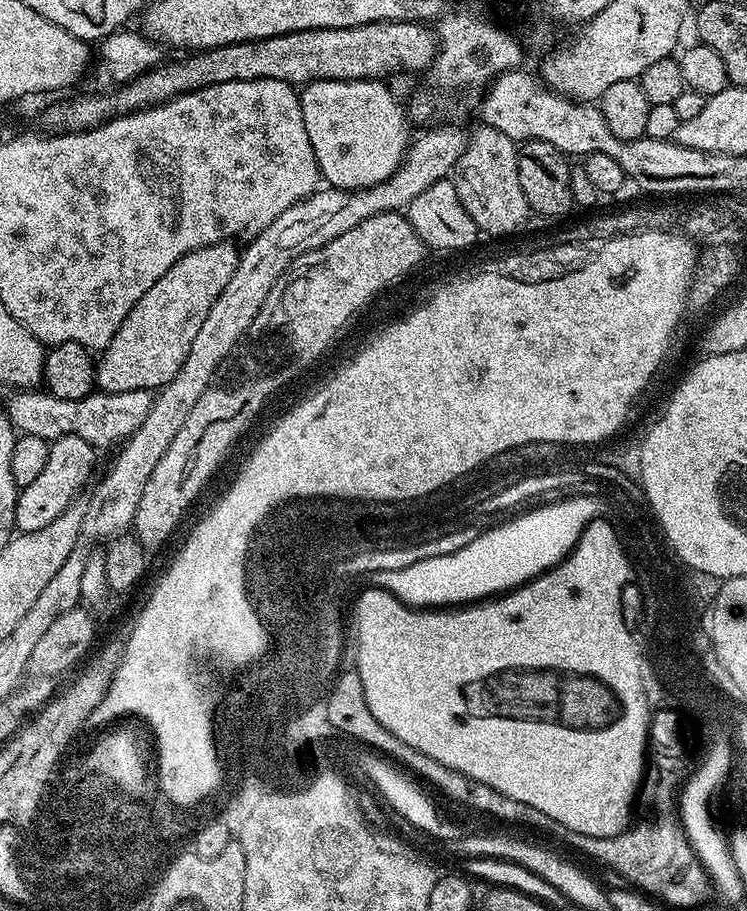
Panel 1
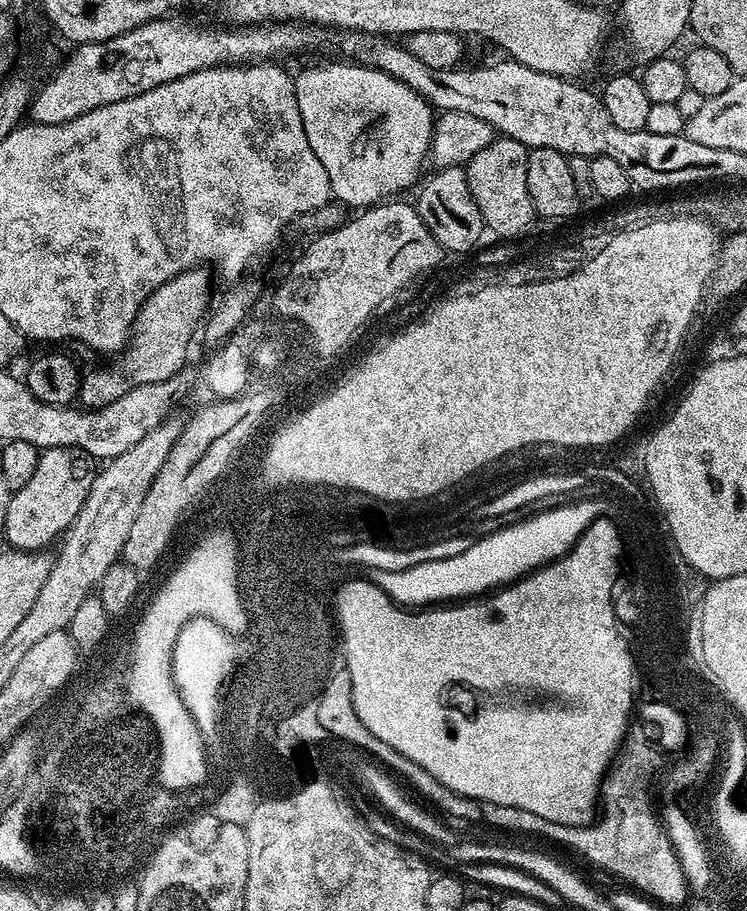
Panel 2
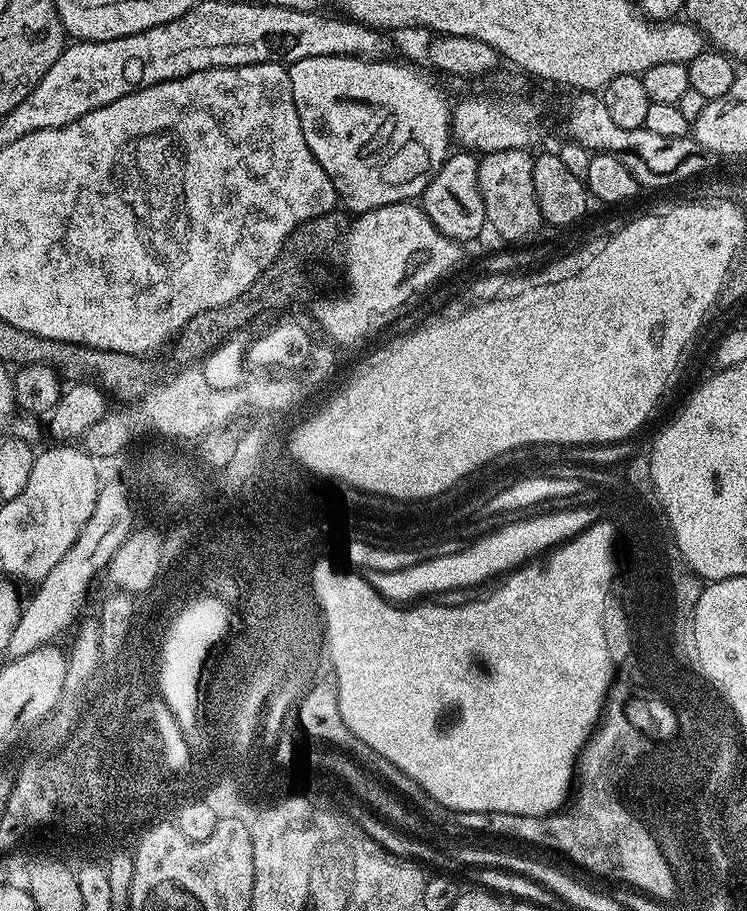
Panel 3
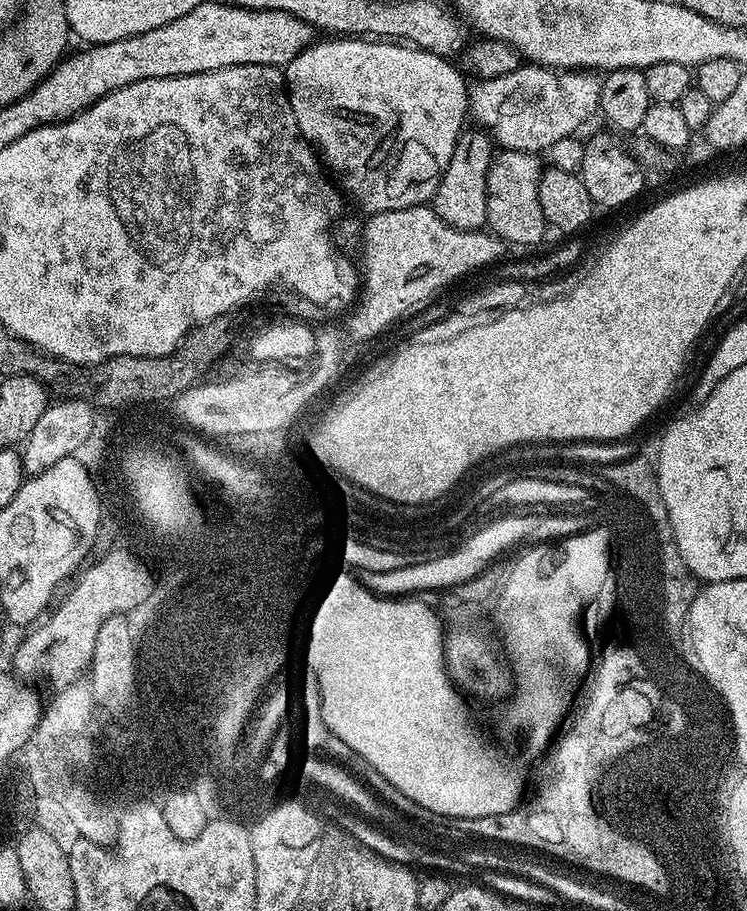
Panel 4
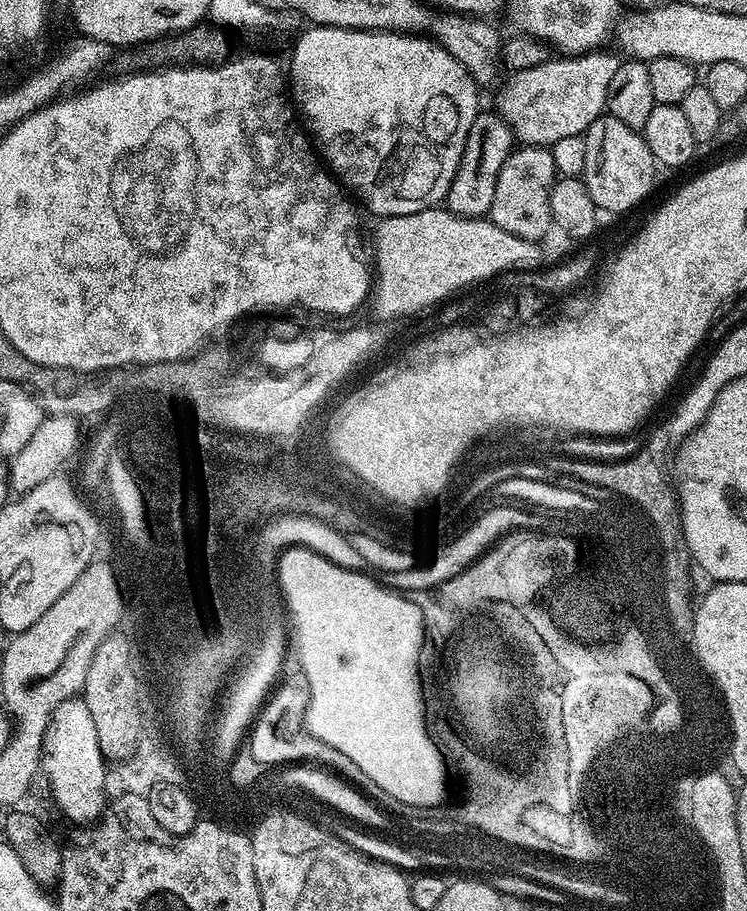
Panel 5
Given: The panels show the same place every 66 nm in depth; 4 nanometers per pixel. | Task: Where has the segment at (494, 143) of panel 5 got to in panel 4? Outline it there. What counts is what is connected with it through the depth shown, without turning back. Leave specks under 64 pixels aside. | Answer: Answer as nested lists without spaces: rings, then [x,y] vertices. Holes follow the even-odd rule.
[[[472,126],[461,132],[454,146],[454,154],[450,154],[450,166],[446,166],[446,174],[442,174],[442,182],[438,182],[438,190],[432,195],[430,207],[450,226],[458,230],[471,232],[483,229],[488,223],[488,191],[486,178],[492,165],[494,141],[487,131]]]

